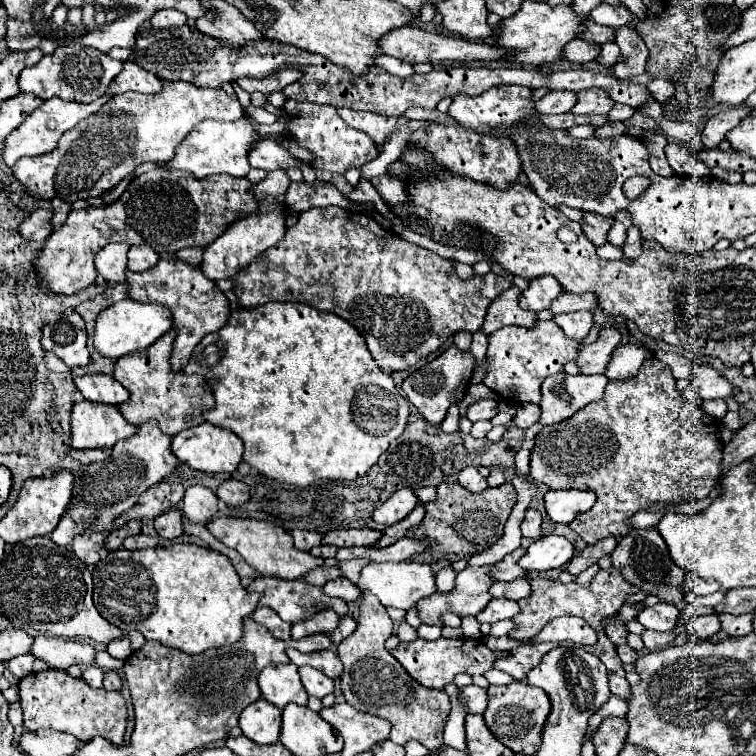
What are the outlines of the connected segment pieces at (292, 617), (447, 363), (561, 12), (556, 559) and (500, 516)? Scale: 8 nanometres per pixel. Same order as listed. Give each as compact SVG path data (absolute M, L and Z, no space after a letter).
M263 577L251 583L255 589L261 589L259 605L273 609L283 621L297 623L313 613L331 607L339 617L347 615L347 603L343 599L327 597L321 587L307 585L301 581L283 581L273 577Z
M451 345L445 353L441 353L435 361L427 363L425 367L417 369L415 373L411 373L403 383L401 389L405 393L405 397L417 407L417 411L429 421L439 425L445 419L445 413L451 405L459 403L469 387L471 381L471 373L473 373L473 365L475 359L471 355L471 351L459 351L455 345Z
M525 1L511 19L501 21L503 29L497 31L497 37L499 37L497 45L519 51L517 55L509 55L511 63L525 63L525 65L535 65L535 67L547 65L547 63L557 61L559 57L563 57L563 47L585 31L583 21L585 21L585 17L575 15L573 5L551 7L551 5L539 3L539 1Z
M549 535L533 541L527 553L519 559L519 567L527 571L547 571L555 567L565 567L573 557L575 547L559 535Z
M459 481L441 483L437 487L437 497L425 503L427 513L423 523L411 533L415 539L427 539L431 547L421 557L415 557L411 561L419 561L419 563L433 563L437 559L469 561L471 555L489 549L495 541L501 539L505 521L515 503L517 503L517 491L511 483L505 483L495 489L487 487L481 493L467 491Z

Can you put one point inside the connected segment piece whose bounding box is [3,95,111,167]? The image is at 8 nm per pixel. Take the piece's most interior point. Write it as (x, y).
(40, 133)

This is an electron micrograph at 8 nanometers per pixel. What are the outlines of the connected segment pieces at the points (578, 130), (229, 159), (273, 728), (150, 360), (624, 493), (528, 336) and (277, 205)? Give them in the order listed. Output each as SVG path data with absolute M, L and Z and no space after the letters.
M577 125L577 127L569 129L569 135L577 137L577 139L587 139L587 137L593 137L595 129L597 129L595 125Z
M247 117L235 121L235 123L223 123L223 121L203 121L183 143L179 143L177 155L167 163L165 169L179 169L179 171L189 171L197 179L203 179L213 173L229 173L233 177L245 177L249 173L249 151L255 147L259 137L259 131L255 129L255 123Z
M263 697L241 711L239 727L243 735L259 745L271 745L279 741L281 731L281 709L265 701Z
M175 329L167 331L155 347L149 347L147 351L139 351L139 355L125 355L115 363L113 377L131 393L129 403L121 403L119 411L123 413L129 423L135 423L137 427L143 425L147 419L157 419L159 427L167 435L177 435L179 431L187 427L201 425L203 409L207 407L207 401L211 399L211 387L207 385L205 377L201 375L187 375L183 371L171 371L171 351L175 341Z
M655 357L647 359L643 365L641 365L641 371L637 373L637 377L631 377L631 379L623 379L623 381L611 381L609 385L609 391L605 391L603 399L597 401L597 403L589 403L587 407L583 407L583 411L577 411L571 419L563 421L563 423L557 423L557 425L551 425L551 427L543 427L539 431L539 435L535 437L535 447L531 451L531 471L529 471L529 477L533 477L535 483L541 483L541 485L547 485L549 489L583 489L583 491L593 491L597 495L597 503L583 515L579 515L579 519L573 519L569 523L569 527L587 543L587 545L593 545L605 537L623 537L627 535L633 525L631 525L631 515L635 515L637 511L647 511L653 503L687 503L687 501L697 501L697 499L705 499L709 495L709 491L717 485L717 479L719 479L719 463L723 459L723 443L717 435L719 431L719 421L711 415L707 415L701 407L695 407L691 405L675 387L675 377L671 375L671 369L667 369L665 363L657 361Z
M537 321L535 327L501 327L489 337L487 349L487 373L483 383L493 389L505 401L515 403L539 403L541 383L553 373L563 373L563 365L575 361L579 353L579 341L563 335L563 329L555 321Z
M271 171L265 175L263 181L251 185L251 193L255 195L255 199L259 203L259 211L253 217L245 217L245 219L233 223L231 227L227 227L227 231L221 237L217 237L211 245L207 245L201 269L209 279L213 279L213 281L231 279L235 273L245 269L255 257L259 257L265 249L273 247L279 239L283 239L285 229L287 229L285 227L285 217L287 217L285 193L287 193L289 183L291 183L291 179L285 171Z

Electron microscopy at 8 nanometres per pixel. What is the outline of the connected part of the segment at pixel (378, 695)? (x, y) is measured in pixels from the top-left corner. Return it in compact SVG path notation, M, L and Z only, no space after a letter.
M363 595L357 623L357 629L337 645L337 655L345 667L341 675L341 691L345 701L359 711L387 719L393 725L389 739L397 745L405 745L411 739L423 743L427 749L443 745L443 727L451 707L449 697L445 691L419 685L385 649L385 641L393 633L393 621L375 595Z

